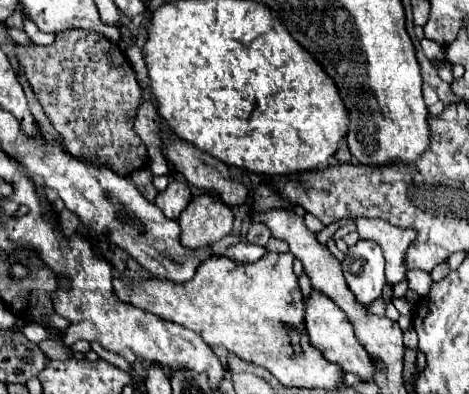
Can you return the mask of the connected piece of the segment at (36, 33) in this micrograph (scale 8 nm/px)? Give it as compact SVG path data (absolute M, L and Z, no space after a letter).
M24 16L24 26L26 26L26 34L30 36L30 40L38 46L50 46L54 40L56 40L56 34L44 34L40 32L26 16Z

